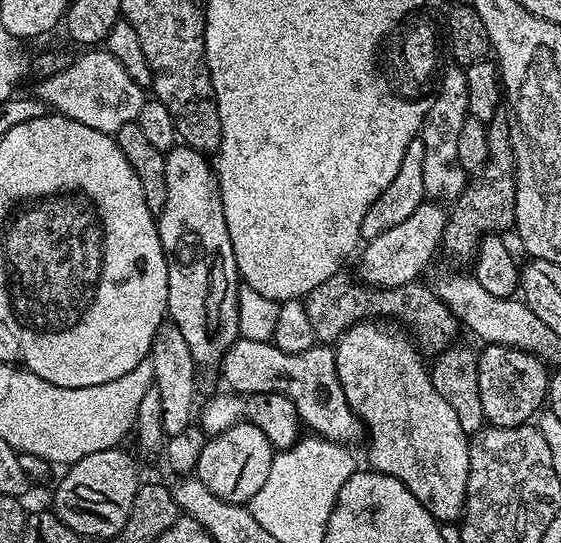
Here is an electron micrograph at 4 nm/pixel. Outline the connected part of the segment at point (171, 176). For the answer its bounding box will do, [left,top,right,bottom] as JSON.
[156,146,240,370]

